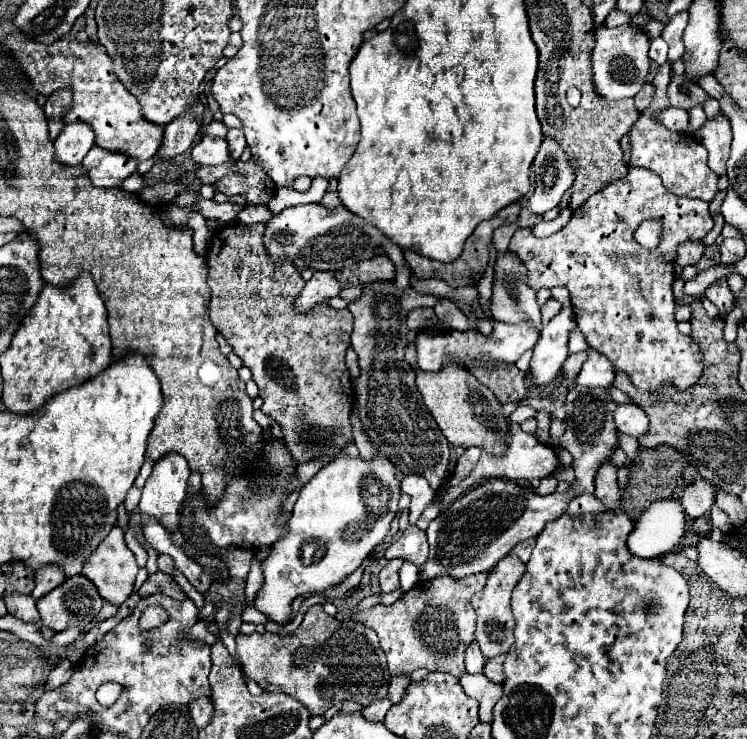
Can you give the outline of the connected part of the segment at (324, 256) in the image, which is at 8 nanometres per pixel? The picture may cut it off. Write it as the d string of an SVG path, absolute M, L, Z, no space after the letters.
M302 204L302 206L286 208L286 212L274 214L274 218L266 224L264 246L270 252L270 256L274 256L274 260L294 258L298 270L312 268L312 270L328 270L328 272L336 272L346 266L368 260L378 250L382 250L396 264L398 274L402 274L400 276L402 288L410 284L410 274L404 262L402 248L394 244L388 236L384 236L376 226L352 214L344 206L326 208L322 204Z

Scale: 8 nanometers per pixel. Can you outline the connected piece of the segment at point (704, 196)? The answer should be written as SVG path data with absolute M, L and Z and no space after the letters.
M666 62L658 68L654 76L654 82L652 82L654 98L650 106L640 114L638 122L630 128L630 146L632 146L630 166L640 166L656 172L662 178L664 186L676 196L712 202L714 196L718 194L718 174L714 174L708 168L708 150L690 134L670 132L664 124L658 122L658 112L670 106L668 94L666 94L670 78L672 78L672 62Z

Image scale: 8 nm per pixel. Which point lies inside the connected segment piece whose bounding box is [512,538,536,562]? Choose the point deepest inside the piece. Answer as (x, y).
(523, 550)

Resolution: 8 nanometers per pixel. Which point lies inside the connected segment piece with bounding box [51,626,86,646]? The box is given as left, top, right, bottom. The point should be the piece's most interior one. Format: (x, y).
(64, 638)

